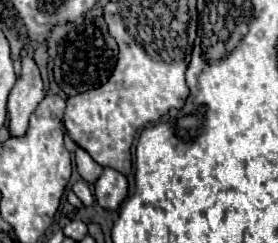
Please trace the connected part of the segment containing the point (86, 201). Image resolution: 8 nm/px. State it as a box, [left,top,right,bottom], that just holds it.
[72,180,94,206]

